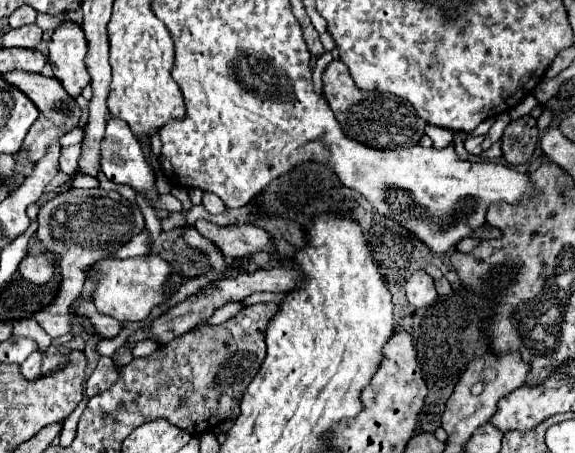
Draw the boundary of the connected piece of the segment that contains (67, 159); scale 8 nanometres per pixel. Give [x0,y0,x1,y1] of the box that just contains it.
[59,145,79,175]

